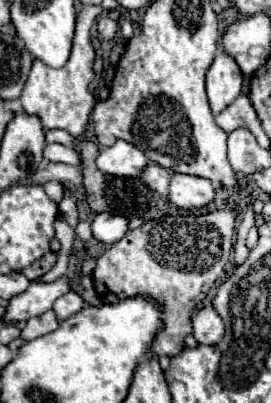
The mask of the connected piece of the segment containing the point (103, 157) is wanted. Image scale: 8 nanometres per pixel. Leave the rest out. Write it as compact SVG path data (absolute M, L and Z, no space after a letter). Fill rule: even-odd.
M116 141L110 147L100 147L96 167L102 173L110 173L116 177L140 177L142 169L148 165L148 159L130 143Z

